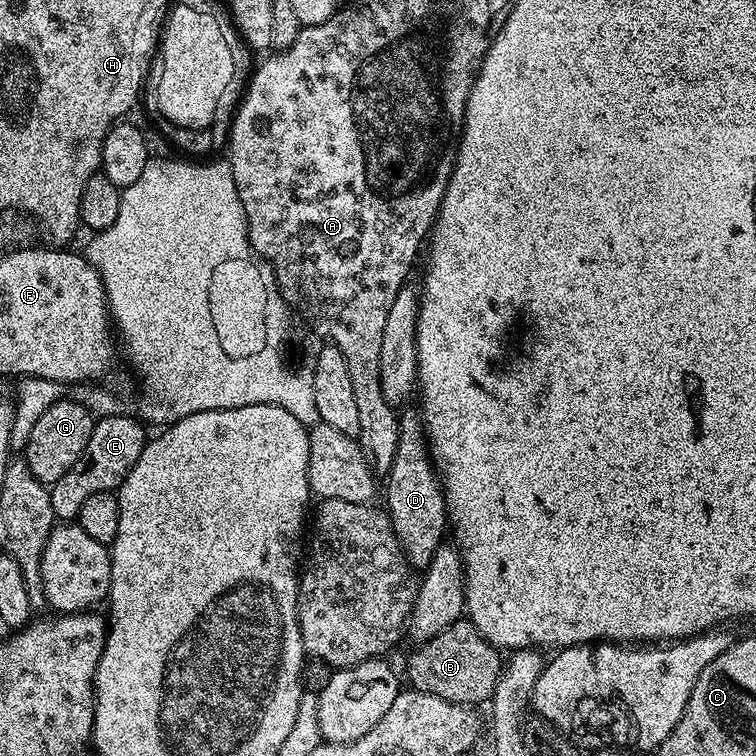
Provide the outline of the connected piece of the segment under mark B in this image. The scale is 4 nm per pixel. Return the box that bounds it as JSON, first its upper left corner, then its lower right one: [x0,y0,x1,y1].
[406,618,502,707]

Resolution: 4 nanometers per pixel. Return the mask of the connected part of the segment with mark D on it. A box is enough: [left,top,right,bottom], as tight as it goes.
[386,411,449,569]

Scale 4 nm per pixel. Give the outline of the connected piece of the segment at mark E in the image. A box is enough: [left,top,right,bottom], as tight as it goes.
[49,415,146,521]

